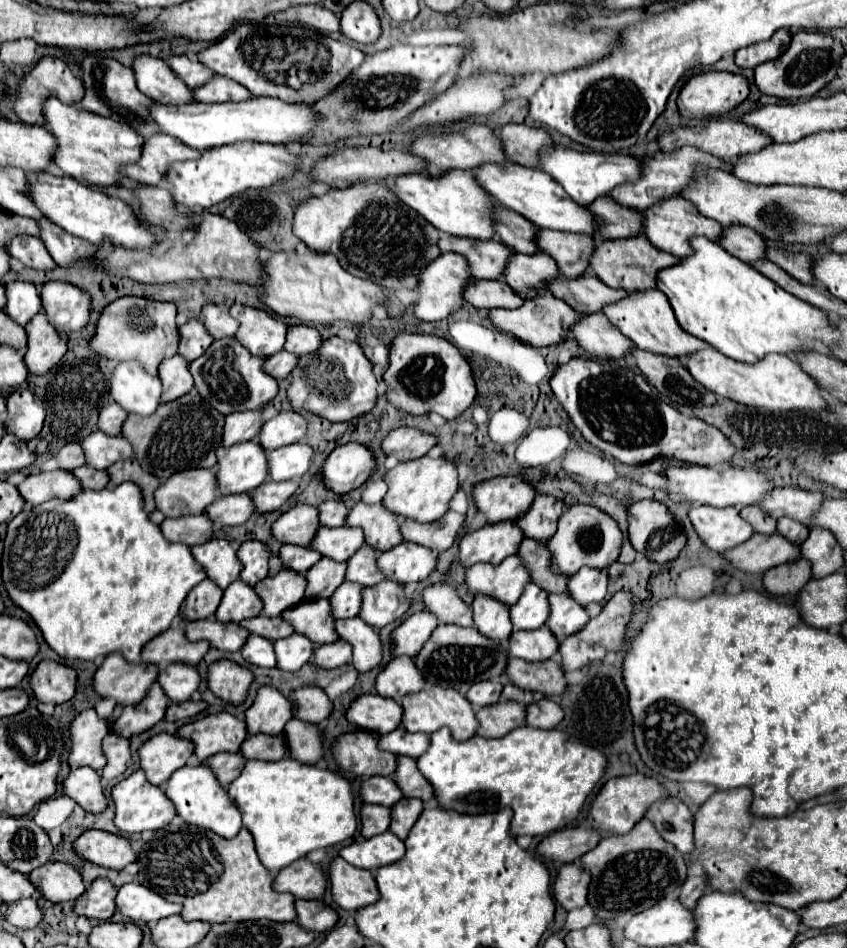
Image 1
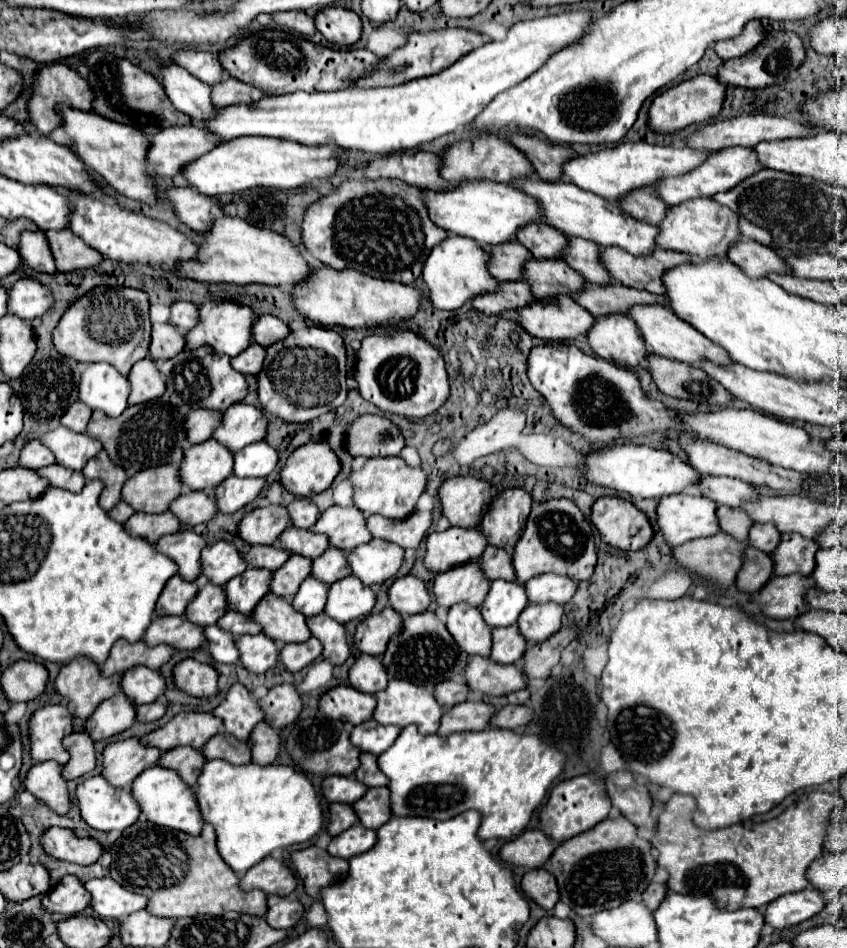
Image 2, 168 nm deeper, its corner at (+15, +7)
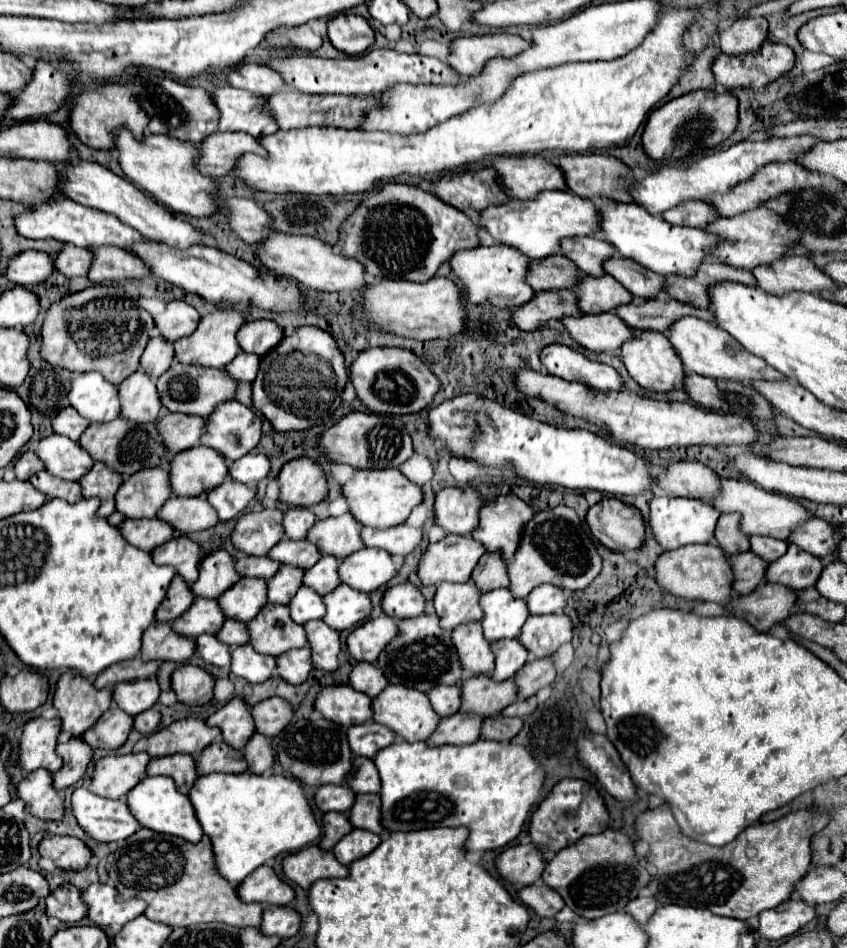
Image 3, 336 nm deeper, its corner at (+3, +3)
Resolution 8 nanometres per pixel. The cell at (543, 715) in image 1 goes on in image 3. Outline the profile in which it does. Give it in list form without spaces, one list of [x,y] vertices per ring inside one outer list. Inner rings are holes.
[[[502,714],[484,718],[482,728],[480,728],[480,738],[486,740],[496,740],[496,742],[510,742],[522,728],[520,718],[506,718]]]

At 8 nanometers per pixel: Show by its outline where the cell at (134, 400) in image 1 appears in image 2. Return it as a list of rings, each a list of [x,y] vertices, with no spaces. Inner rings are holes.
[[[106,362],[88,364],[80,380],[80,400],[108,416],[120,416],[128,408],[128,392],[128,378]]]

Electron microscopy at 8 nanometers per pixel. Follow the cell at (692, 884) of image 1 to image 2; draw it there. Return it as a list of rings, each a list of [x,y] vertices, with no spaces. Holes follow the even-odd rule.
[[[654,882],[654,884],[650,884],[650,886],[646,888],[646,892],[642,894],[642,902],[644,902],[648,908],[656,910],[656,908],[662,904],[662,900],[666,898],[666,894],[668,894],[666,882]]]

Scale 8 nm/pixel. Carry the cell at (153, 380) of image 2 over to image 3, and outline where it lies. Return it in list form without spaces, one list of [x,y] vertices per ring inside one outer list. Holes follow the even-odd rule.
[[[138,370],[128,376],[120,386],[120,416],[124,420],[134,420],[136,424],[152,422],[160,416],[160,400],[156,392],[156,384],[148,380],[148,376]]]

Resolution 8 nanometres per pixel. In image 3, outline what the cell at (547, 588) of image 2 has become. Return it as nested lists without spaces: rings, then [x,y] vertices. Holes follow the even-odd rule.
[[[542,584],[536,586],[536,590],[532,590],[524,600],[530,614],[560,614],[566,606],[568,594],[554,584]]]

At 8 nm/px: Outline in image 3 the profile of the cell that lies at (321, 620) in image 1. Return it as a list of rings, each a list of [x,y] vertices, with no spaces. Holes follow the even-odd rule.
[[[266,604],[246,628],[252,648],[260,654],[280,656],[286,650],[306,646],[306,632],[290,618],[288,606]]]

